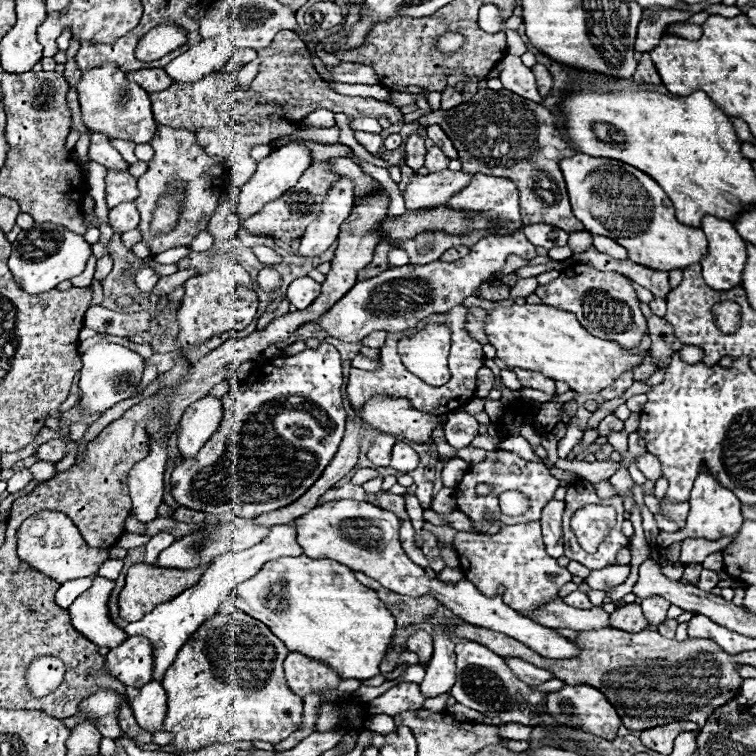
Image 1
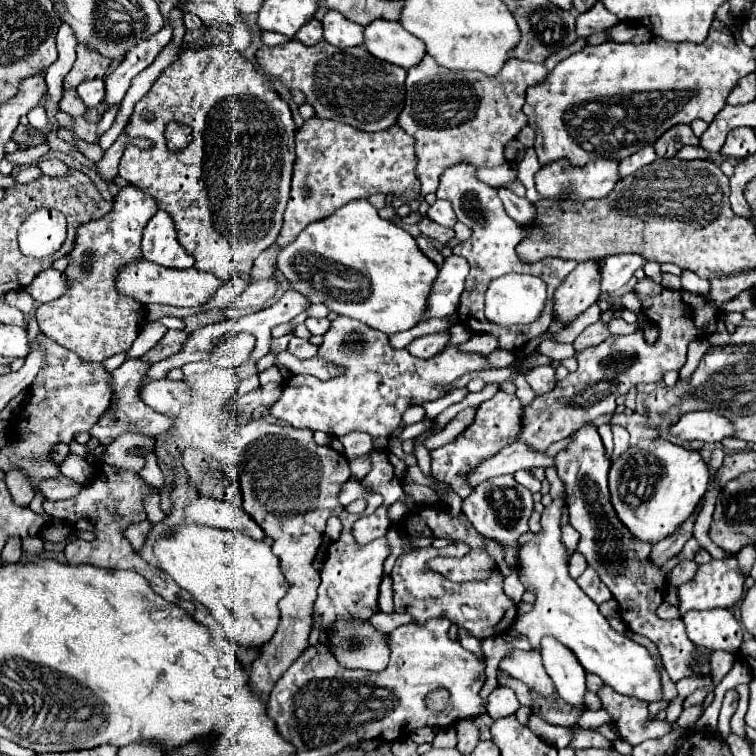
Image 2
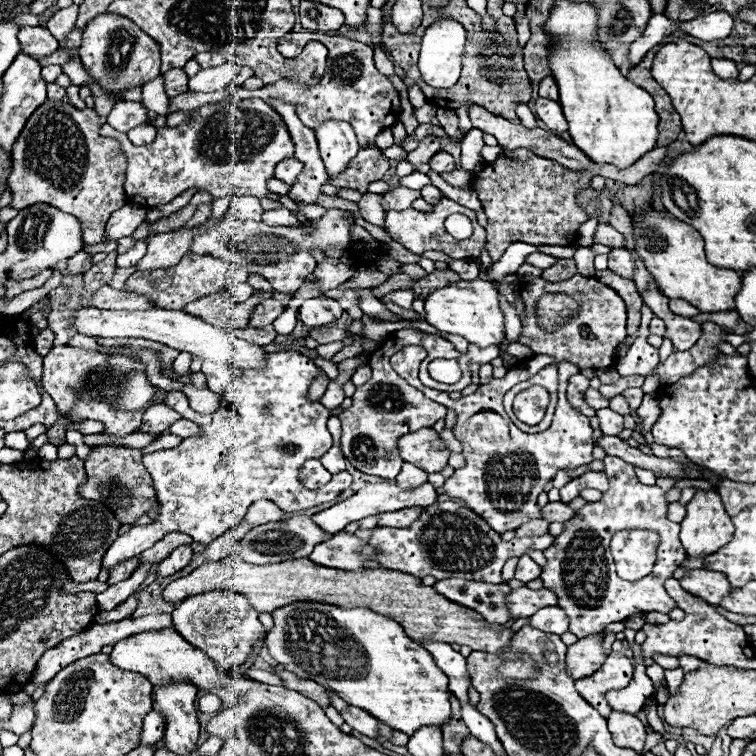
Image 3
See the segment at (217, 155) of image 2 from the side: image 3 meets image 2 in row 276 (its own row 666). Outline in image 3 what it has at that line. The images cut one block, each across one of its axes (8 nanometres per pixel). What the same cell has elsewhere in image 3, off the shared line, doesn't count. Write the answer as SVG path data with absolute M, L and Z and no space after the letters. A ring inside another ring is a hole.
M212 590L182 600L172 612L172 622L184 640L204 650L224 672L232 670L236 664L246 664L254 642L264 640L264 626L258 622L258 612L246 596L234 590Z

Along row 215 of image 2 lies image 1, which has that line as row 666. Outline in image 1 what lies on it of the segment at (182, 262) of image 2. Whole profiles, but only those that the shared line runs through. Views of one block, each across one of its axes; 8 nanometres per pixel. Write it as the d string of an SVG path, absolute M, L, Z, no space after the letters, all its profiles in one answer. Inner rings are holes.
M294 522L290 524L280 524L270 528L268 536L258 542L252 548L246 550L232 550L224 556L218 556L210 562L208 570L202 574L200 582L194 584L192 588L184 590L182 594L178 594L176 598L172 598L170 602L158 604L152 612L148 612L142 620L138 622L130 622L124 632L134 636L146 636L152 646L154 646L154 680L162 680L166 668L174 662L174 656L178 654L178 648L202 626L204 620L208 620L210 616L216 614L218 606L230 598L230 592L246 578L254 576L254 572L258 572L258 568L262 568L262 564L266 564L266 560L274 560L278 556L300 556L302 548L296 542L296 532L294 532Z

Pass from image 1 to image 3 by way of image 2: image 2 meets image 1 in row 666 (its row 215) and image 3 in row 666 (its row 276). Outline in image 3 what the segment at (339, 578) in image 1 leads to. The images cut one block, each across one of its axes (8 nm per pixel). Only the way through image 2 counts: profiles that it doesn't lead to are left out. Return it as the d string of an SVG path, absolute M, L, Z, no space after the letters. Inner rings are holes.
M298 602L286 608L278 608L272 612L274 628L266 636L268 652L284 664L286 670L296 676L306 676L306 680L314 680L324 688L336 692L348 704L366 710L370 716L380 720L382 724L412 736L416 730L424 726L444 728L450 722L450 690L448 678L434 664L432 656L422 650L412 638L404 634L404 628L392 618L370 612L368 608L338 608L332 604L318 602Z

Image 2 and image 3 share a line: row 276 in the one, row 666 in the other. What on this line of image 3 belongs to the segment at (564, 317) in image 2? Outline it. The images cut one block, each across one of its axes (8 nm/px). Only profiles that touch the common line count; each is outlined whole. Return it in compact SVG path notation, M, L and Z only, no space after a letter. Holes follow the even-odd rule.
M598 634L586 636L586 640L578 640L568 648L566 654L566 670L572 676L572 680L580 680L596 672L606 662L602 638Z

